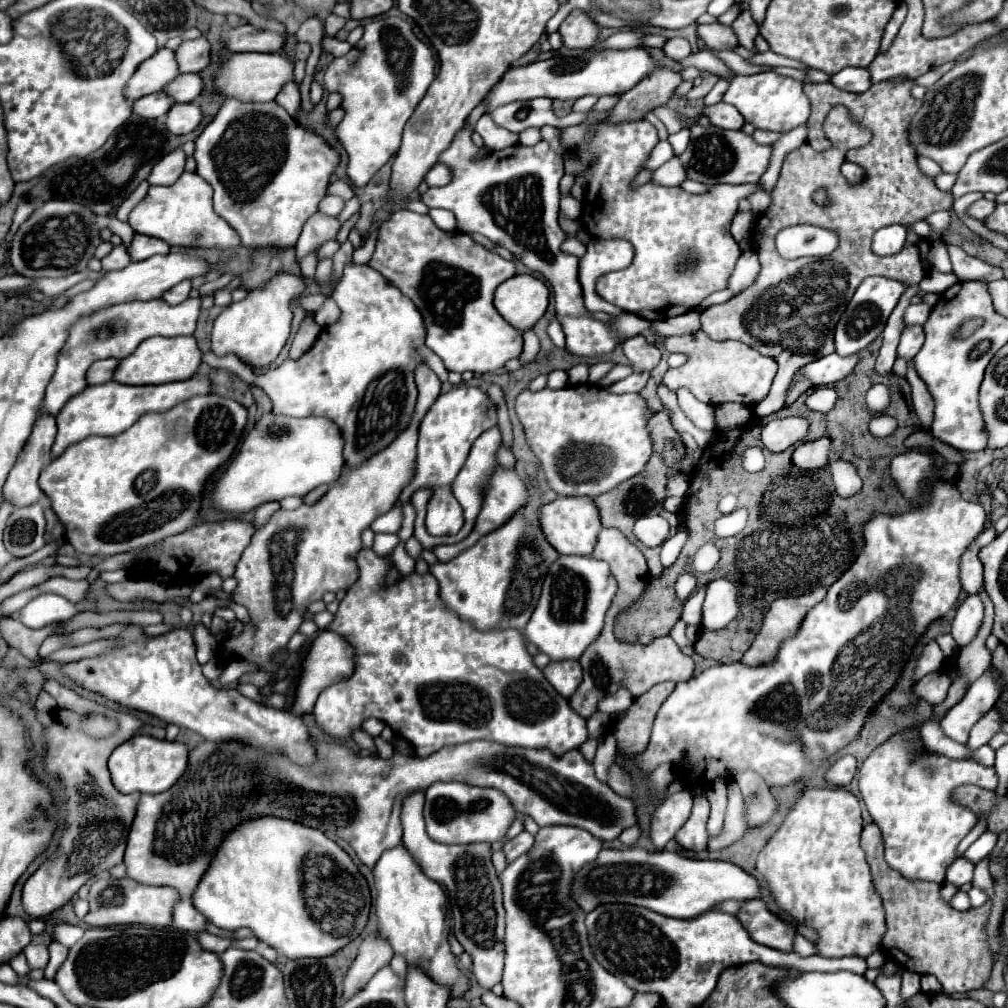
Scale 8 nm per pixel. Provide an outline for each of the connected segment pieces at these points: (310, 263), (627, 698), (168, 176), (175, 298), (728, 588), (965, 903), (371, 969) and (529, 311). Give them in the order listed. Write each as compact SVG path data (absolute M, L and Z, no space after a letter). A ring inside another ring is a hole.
M319 249L311 251L309 255L305 255L305 257L301 259L301 275L303 275L303 277L313 277L313 275L315 275L315 267L317 267L317 251L319 251Z
M621 687L617 693L613 693L613 695L609 695L609 697L603 697L603 699L597 703L597 709L599 709L599 711L605 711L605 713L617 713L617 711L627 709L631 703L633 703L633 695L629 693L629 689Z
M175 149L171 153L167 153L165 157L161 157L155 165L153 171L149 175L149 183L151 185L171 185L179 179L179 175L185 171L185 153L181 149Z
M181 281L181 283L173 285L173 289L169 289L169 293L163 295L163 299L169 305L179 305L189 297L189 291L191 291L191 281Z
M715 579L707 587L707 595L703 601L703 629L715 631L725 627L731 619L735 619L737 607L737 589L729 579Z
M961 890L953 896L950 905L959 911L967 911L971 908L967 893Z
M369 935L361 943L353 965L349 967L349 971L345 975L345 981L343 981L343 1001L353 997L355 993L359 993L367 985L367 981L381 967L385 967L391 961L391 957L393 957L393 951L391 951L389 943Z
M523 273L503 281L493 303L503 319L523 333L543 317L549 305L549 289L541 279Z

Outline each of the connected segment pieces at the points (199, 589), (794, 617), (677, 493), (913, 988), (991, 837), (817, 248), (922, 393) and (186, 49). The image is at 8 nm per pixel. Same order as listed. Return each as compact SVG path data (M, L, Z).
M207 575L207 577L203 577L197 585L195 585L195 589L191 591L191 595L189 595L189 601L191 603L199 603L199 601L203 601L205 597L209 597L213 591L219 591L221 589L221 577L219 575Z
M821 587L801 597L781 597L773 601L773 605L769 607L763 619L761 631L757 633L753 645L747 649L741 661L747 665L759 665L771 661L777 655L781 641L797 633L805 613L813 605L817 605L825 597L825 593L827 587Z
M675 473L673 477L669 477L667 481L667 497L683 497L689 491L689 483L685 479L685 475Z
M903 971L903 997L907 999L909 997L909 993L919 993L921 989L919 989L919 977L921 975L917 975L917 973L913 973L913 971Z
M985 831L985 833L965 851L965 857L967 857L969 861L977 863L979 859L983 859L985 855L991 853L991 849L995 847L995 843L997 843L997 835L995 835L993 831Z
M793 225L779 231L775 237L777 251L783 259L816 256L825 257L833 252L839 239L833 231L815 225Z
M913 363L907 365L907 381L911 385L911 391L913 391L913 407L915 407L915 413L923 425L923 429L929 429L931 427L931 421L933 421L933 399L925 387L925 383L917 377L917 373L913 371Z
M205 37L183 41L175 51L179 73L199 73L209 65L209 43Z

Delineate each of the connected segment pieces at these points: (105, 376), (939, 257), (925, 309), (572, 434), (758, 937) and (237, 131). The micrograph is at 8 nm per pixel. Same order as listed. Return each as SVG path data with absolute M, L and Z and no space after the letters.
M103 359L103 361L93 363L87 371L87 385L107 383L113 377L113 371L115 371L117 363L119 363L117 359Z
M937 241L931 245L929 251L929 265L941 273L951 273L951 265L949 265L949 253L947 253L947 243L945 241Z
M925 303L909 305L909 307L905 309L905 315L903 315L903 325L905 325L905 327L909 327L909 325L925 325L929 313L931 313L931 307L925 305Z
M591 383L577 385L577 387L565 387L559 391L545 387L537 393L531 393L525 389L517 397L515 411L525 429L527 443L529 443L531 451L535 453L535 457L539 459L549 487L557 495L575 495L575 497L591 497L593 499L593 497L617 487L621 481L627 481L633 475L641 473L645 463L649 461L651 439L645 429L645 423L647 423L645 413L649 409L645 405L645 399L639 393L613 395Z
M761 899L741 903L737 919L743 923L751 939L759 945L767 945L779 951L791 951L795 929L769 913Z
M225 99L215 119L203 129L195 141L197 173L213 187L215 213L223 217L241 237L247 249L293 249L297 245L303 223L317 211L325 187L341 163L339 153L315 131L305 129L281 105L271 103L243 103Z

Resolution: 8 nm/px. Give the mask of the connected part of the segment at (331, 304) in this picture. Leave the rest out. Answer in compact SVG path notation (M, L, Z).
M327 299L325 305L315 313L315 321L319 327L329 327L329 325L337 323L339 317L341 317L341 311L333 299Z

